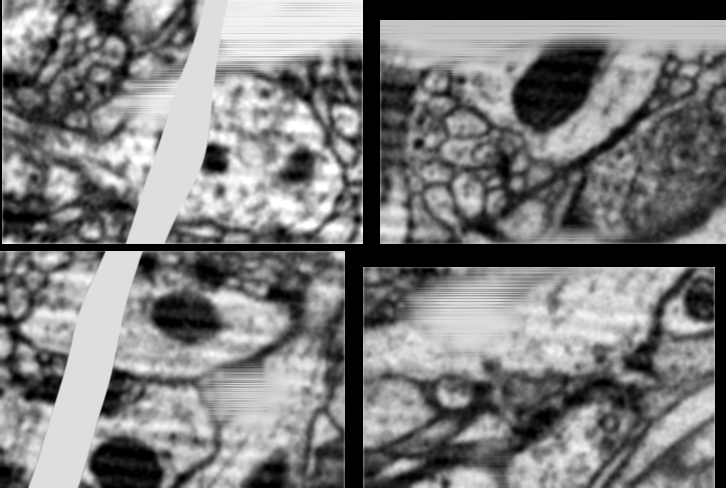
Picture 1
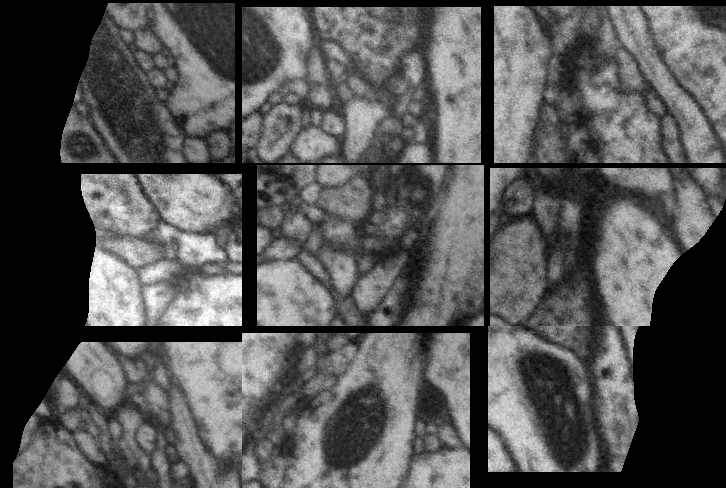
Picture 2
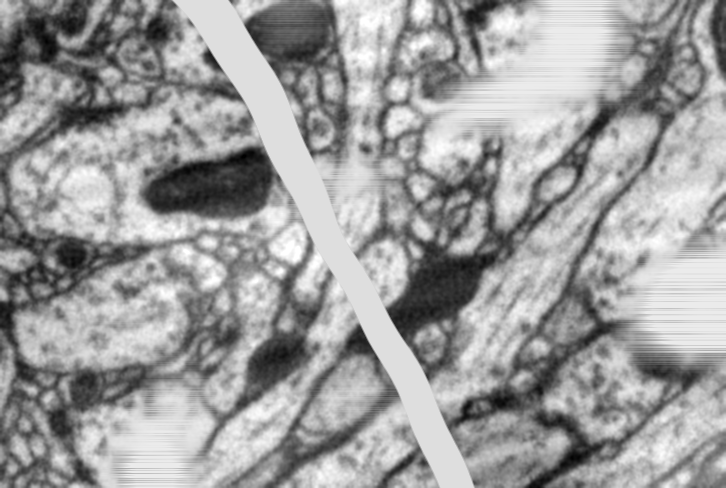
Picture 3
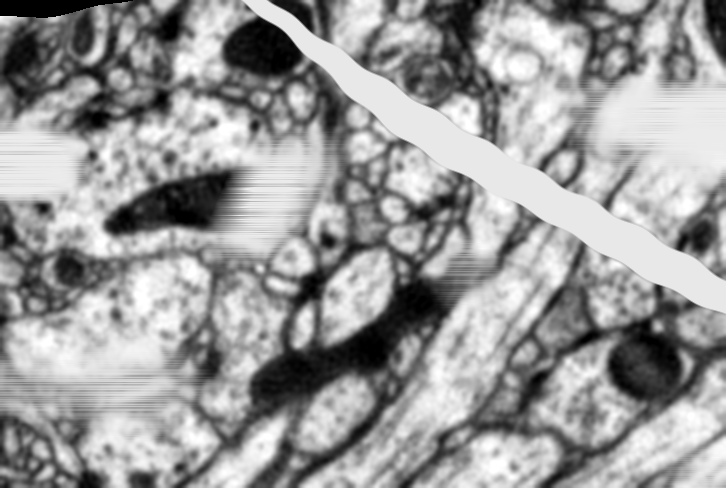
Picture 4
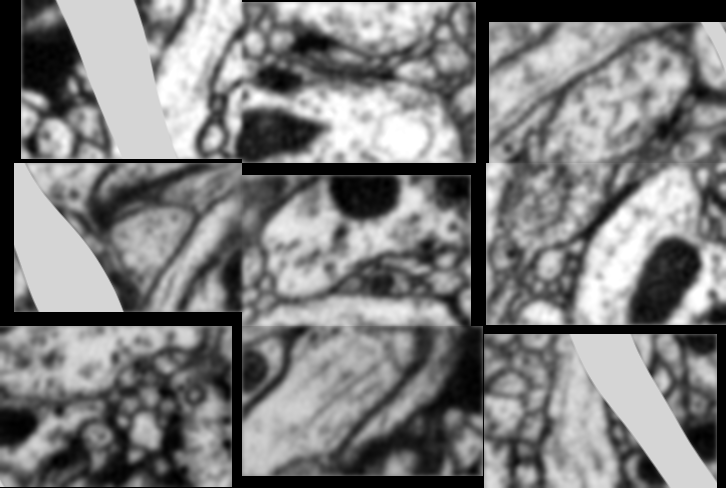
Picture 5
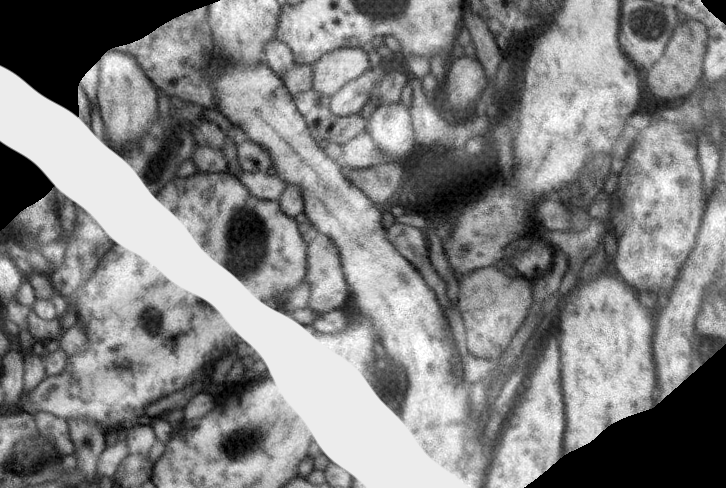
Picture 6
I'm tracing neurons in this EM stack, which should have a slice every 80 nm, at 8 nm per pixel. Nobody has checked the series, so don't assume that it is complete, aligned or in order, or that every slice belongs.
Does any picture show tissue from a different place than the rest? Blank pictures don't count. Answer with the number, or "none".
none

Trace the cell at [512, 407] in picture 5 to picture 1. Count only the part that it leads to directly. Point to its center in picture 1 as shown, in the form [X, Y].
[460, 123]

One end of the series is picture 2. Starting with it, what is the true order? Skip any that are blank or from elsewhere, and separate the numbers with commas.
2, 1, 6, 5, 3, 4

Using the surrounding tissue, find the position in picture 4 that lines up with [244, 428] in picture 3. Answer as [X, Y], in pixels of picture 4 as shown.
[243, 444]

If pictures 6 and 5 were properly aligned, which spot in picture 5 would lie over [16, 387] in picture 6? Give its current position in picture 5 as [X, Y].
[209, 366]

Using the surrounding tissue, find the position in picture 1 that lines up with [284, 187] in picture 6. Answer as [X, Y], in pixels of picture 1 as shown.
[351, 156]

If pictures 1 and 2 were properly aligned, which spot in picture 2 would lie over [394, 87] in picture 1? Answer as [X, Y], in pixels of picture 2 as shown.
[198, 198]

